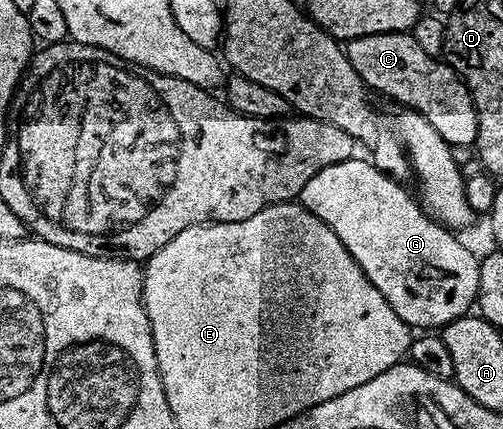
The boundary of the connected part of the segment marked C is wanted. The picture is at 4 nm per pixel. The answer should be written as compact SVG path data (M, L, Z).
M410 33L357 38L346 43L345 51L367 88L400 102L400 107L423 114L425 120L429 120L429 124L433 124L433 128L437 128L437 132L441 132L443 139L453 148L475 146L479 121L467 85L446 61L427 55Z

